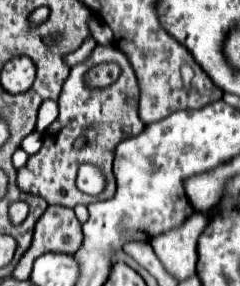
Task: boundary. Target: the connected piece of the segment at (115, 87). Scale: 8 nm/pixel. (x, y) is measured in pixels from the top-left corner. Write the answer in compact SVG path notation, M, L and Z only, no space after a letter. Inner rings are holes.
M97 45L83 63L77 63L71 69L67 81L63 83L63 91L57 99L57 105L59 105L59 115L43 133L43 145L41 145L39 153L31 155L27 165L17 171L17 187L25 193L43 197L49 205L63 205L63 207L75 207L79 203L89 205L95 201L111 199L115 195L115 177L111 171L115 145L119 145L119 141L123 141L123 139L129 139L129 137L141 133L145 127L145 123L137 115L139 87L137 87L137 79L135 79L135 73L133 73L127 57L113 45ZM109 61L113 61L121 67L119 79L105 89L85 87L83 75L93 65L109 63ZM79 137L85 137L87 145L83 145L81 149L75 149L73 143ZM81 163L95 163L101 167L101 171L107 179L107 187L103 193L91 197L91 195L81 193L75 187L75 175L77 175L77 167ZM63 189L65 189L65 195L61 193Z

